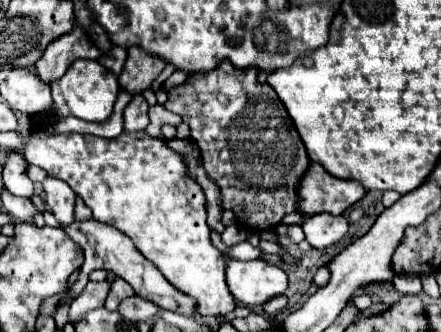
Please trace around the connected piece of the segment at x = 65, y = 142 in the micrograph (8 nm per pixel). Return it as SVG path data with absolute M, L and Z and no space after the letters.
M44 112L34 120L34 128L28 134L28 142L24 146L24 156L30 164L44 168L50 176L64 180L92 210L94 218L106 224L112 224L120 232L128 234L134 246L140 250L144 258L148 258L164 278L196 300L196 312L200 316L226 316L236 308L236 300L232 298L226 286L226 258L212 244L210 228L206 224L206 198L202 188L186 176L186 166L174 150L170 150L164 140L150 138L146 132L122 132L118 138L100 138L92 134L54 134L44 136L38 130L50 124L54 114Z

